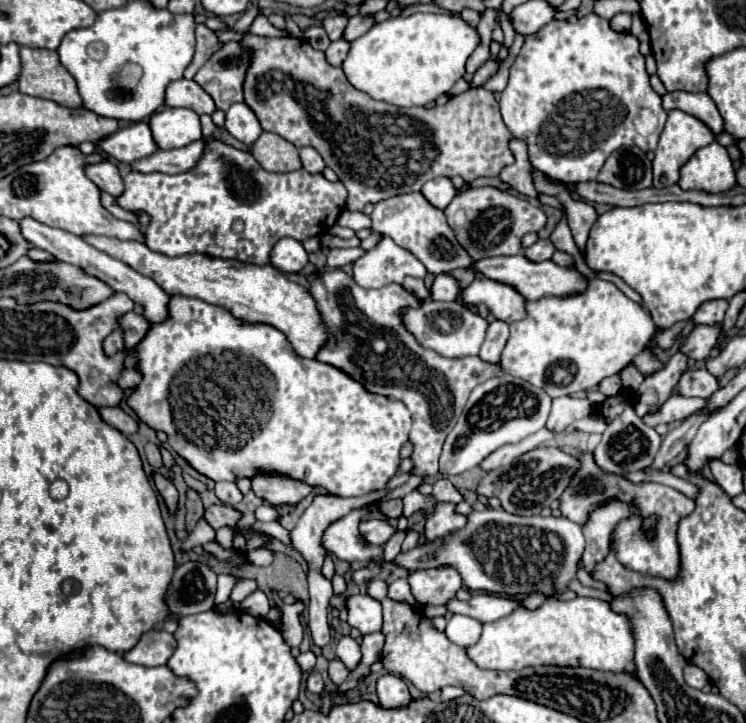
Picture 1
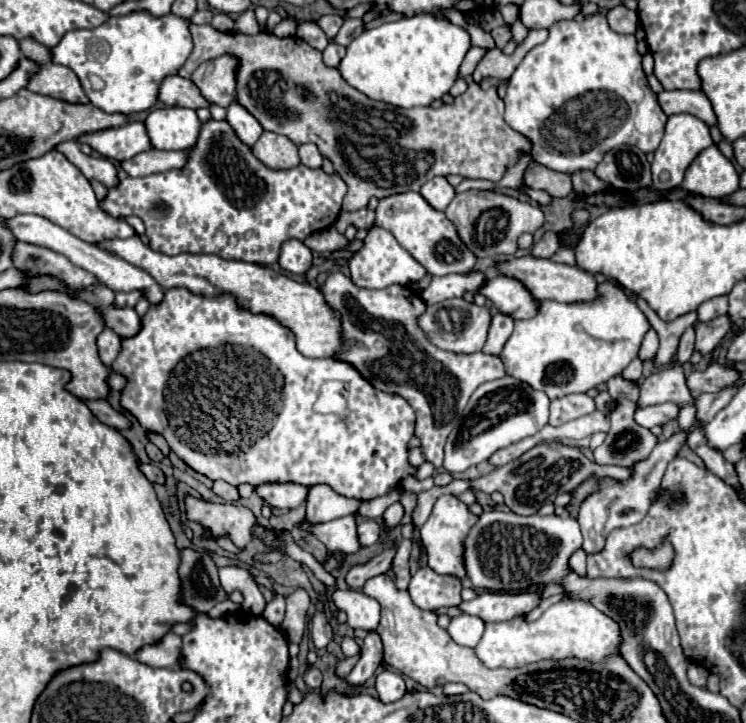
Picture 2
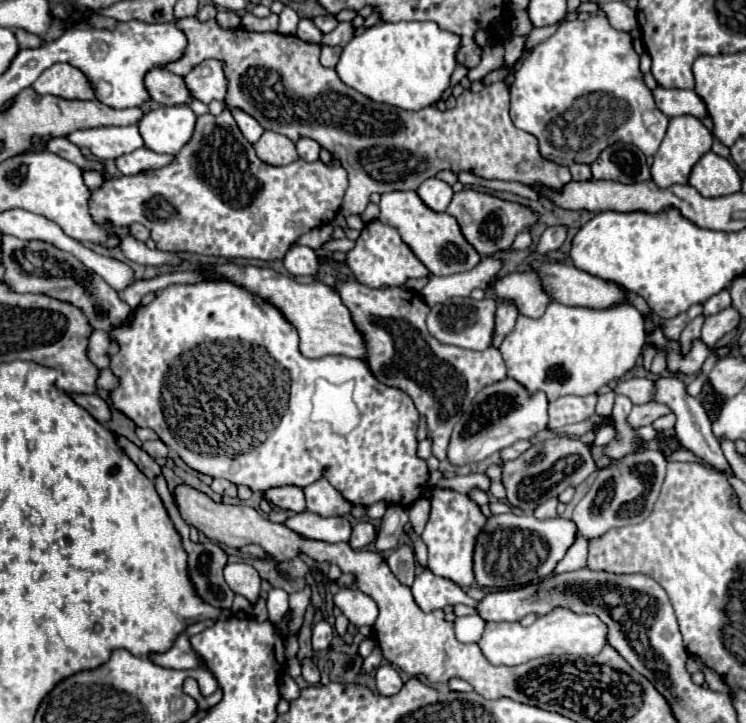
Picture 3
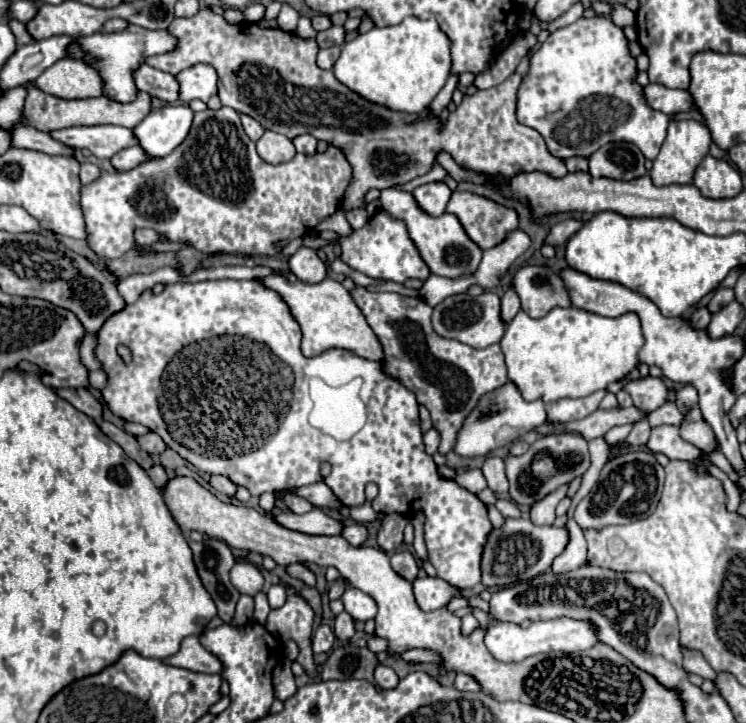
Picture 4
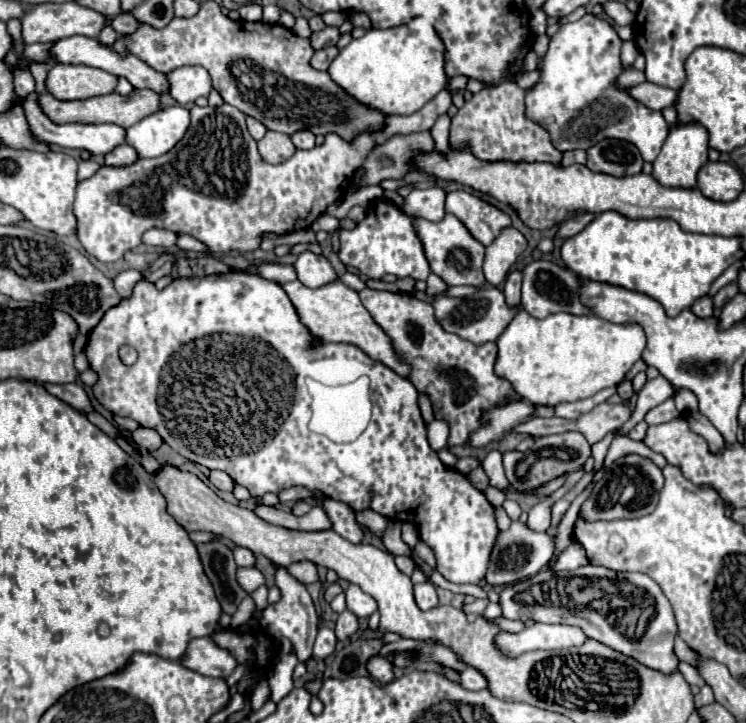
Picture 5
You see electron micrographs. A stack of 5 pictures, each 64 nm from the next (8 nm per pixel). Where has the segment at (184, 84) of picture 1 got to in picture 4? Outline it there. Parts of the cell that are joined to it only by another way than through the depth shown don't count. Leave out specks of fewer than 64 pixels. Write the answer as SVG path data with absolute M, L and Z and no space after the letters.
M142 64L136 72L136 86L142 92L148 92L152 98L158 98L162 102L176 102L178 100L178 80L176 76L156 70L148 64Z

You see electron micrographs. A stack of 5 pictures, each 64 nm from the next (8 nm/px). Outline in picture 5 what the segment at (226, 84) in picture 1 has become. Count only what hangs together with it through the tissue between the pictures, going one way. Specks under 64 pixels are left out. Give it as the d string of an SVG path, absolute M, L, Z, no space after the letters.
M200 66L178 68L168 74L168 82L172 98L182 106L192 104L200 96L208 98L212 92L212 78L208 76L208 70Z

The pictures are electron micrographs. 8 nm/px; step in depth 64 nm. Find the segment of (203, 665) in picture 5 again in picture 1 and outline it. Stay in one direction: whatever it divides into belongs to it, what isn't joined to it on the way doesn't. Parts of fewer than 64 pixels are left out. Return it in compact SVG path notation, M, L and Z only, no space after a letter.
M156 628L152 632L146 632L132 650L122 654L122 658L126 662L142 666L164 666L174 648L176 648L174 636Z

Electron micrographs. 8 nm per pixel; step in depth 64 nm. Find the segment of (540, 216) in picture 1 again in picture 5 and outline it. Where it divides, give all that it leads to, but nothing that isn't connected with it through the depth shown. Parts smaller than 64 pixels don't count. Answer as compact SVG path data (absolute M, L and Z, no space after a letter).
M464 190L448 192L446 212L454 214L468 228L468 232L484 246L492 244L492 240L506 226L512 226L512 218L508 214Z

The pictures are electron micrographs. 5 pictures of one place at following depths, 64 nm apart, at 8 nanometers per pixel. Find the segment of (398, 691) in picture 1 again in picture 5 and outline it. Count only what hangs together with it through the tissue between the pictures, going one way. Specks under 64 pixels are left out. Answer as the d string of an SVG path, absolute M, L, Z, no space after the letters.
M376 656L368 662L368 670L372 674L374 680L382 682L382 684L390 684L394 680L394 672L392 672L392 664L388 660L384 660L382 656Z

